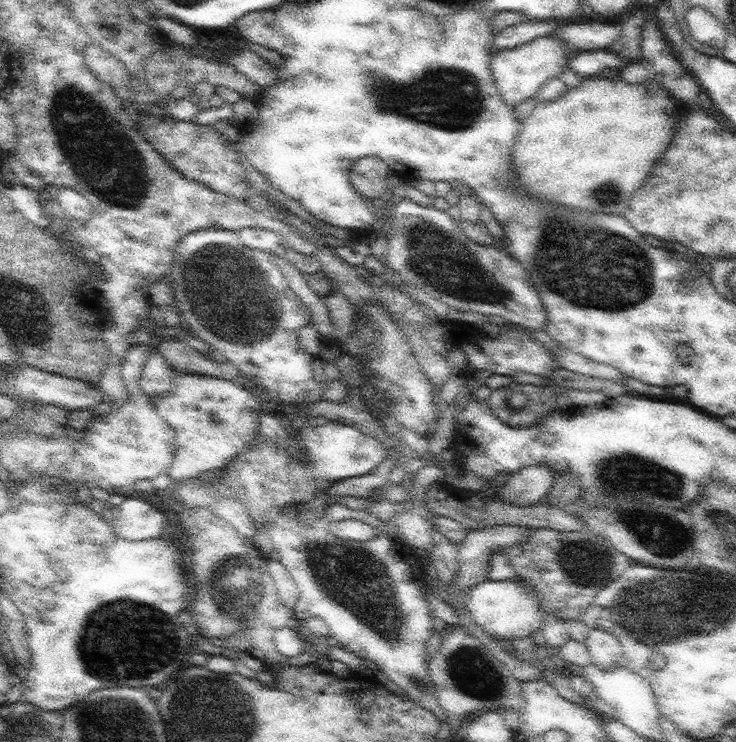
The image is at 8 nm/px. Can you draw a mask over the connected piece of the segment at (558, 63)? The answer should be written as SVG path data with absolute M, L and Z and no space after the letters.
M553 34L538 38L532 43L522 44L518 48L497 50L490 59L490 68L502 100L510 106L527 108L550 79L560 76L564 67L568 66L568 57L572 54L568 46L561 44Z

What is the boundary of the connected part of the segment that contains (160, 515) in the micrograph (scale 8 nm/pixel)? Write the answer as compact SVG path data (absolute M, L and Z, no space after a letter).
M128 496L115 510L110 524L114 534L124 540L150 540L159 538L166 525L166 514L140 500L140 496Z

